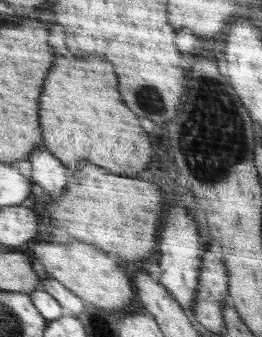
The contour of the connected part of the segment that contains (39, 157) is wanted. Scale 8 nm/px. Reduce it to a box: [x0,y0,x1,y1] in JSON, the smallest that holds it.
[29,149,71,197]

